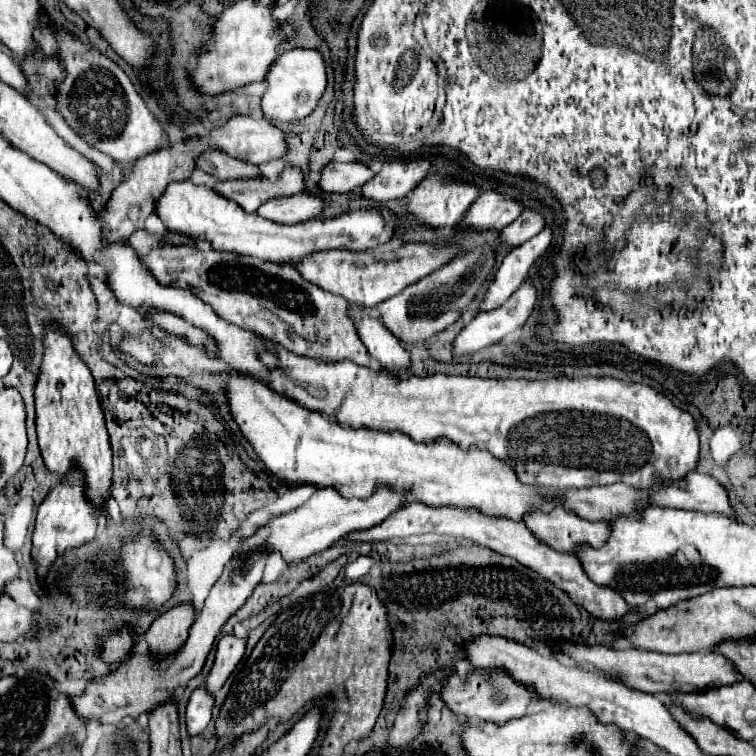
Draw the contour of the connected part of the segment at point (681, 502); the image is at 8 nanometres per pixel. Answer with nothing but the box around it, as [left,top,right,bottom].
[646,472,732,514]

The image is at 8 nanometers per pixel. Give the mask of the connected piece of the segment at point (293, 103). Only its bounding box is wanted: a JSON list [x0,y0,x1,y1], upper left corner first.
[262,50,326,122]

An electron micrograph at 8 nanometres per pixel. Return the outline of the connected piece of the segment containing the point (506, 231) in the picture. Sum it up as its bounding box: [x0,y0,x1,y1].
[500,210,544,246]

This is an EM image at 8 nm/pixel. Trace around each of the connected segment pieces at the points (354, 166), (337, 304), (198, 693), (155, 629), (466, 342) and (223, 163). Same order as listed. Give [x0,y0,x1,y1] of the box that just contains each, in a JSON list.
[[318,162,374,194],[142,244,370,366],[186,688,214,736],[144,604,196,654],[452,284,536,356],[196,150,262,180]]

